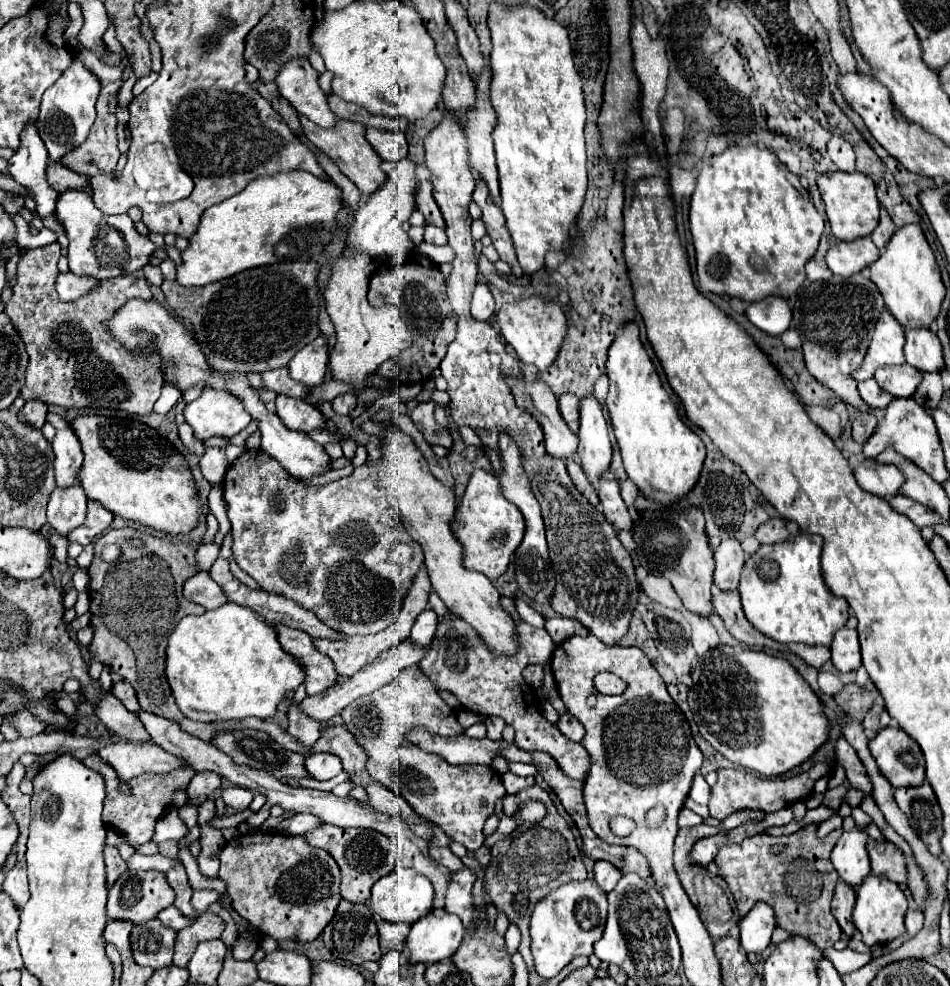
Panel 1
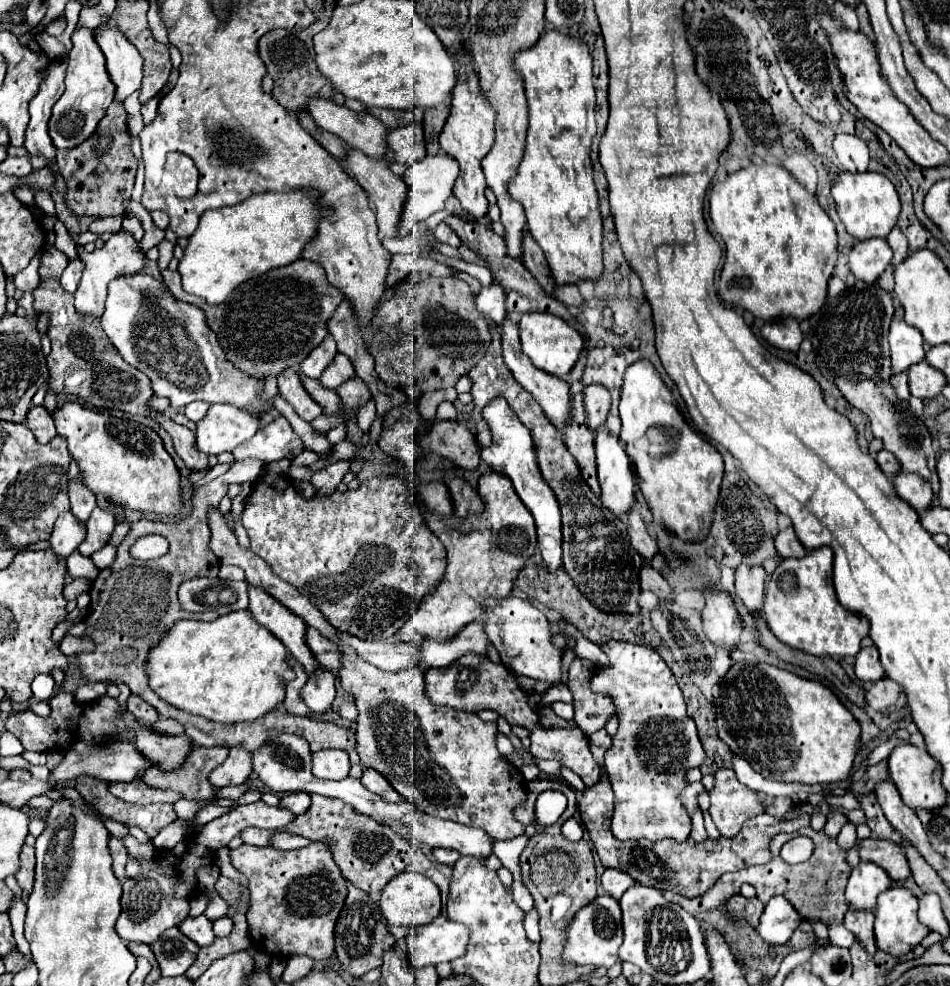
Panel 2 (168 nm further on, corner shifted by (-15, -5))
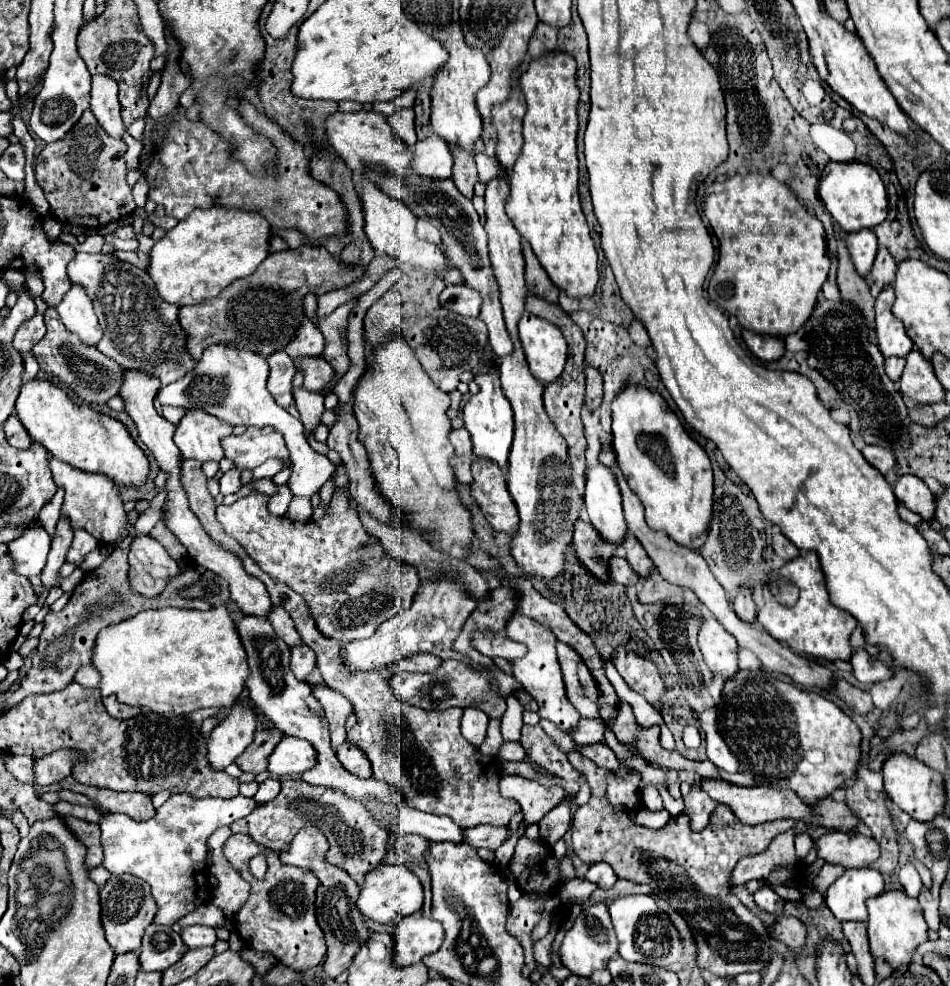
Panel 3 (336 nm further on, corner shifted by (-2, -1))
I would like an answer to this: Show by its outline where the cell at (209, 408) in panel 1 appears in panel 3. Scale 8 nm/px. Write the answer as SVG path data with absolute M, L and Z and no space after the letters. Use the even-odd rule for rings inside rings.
M186 411L176 425L174 443L182 451L184 459L196 459L200 463L220 461L224 457L220 439L232 433L232 425L206 411Z

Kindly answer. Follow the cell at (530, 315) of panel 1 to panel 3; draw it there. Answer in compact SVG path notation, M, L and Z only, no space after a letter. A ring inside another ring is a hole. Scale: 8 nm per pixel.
M524 313L518 323L518 333L532 375L542 383L556 381L566 363L566 341L558 327Z

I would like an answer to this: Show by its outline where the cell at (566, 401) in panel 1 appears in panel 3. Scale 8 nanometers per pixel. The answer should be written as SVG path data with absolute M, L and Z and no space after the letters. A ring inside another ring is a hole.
M586 367L586 407L596 411L602 403L602 373L594 367Z

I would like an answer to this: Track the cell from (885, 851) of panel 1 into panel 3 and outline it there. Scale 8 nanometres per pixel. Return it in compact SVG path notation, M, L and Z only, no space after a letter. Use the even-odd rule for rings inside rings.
M828 831L814 841L814 847L818 849L818 859L832 865L842 865L844 869L870 867L870 863L880 857L878 843L858 831Z

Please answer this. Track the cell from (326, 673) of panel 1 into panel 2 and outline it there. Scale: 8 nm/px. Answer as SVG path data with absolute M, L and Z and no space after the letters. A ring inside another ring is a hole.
M249 587L249 611L255 621L281 639L307 675L315 675L315 671L319 671L315 655L311 655L307 643L303 643L303 631L307 631L307 623L303 623L303 619L287 611L287 607L257 587Z

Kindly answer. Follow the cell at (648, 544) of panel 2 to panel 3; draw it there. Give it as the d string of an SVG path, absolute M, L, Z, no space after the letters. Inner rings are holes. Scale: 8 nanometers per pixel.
M628 533L628 537L626 537L626 541L624 541L622 547L626 549L626 561L630 563L630 567L632 567L642 579L648 577L648 575L652 573L652 569L654 569L654 563L650 563L650 557L646 555L646 551L644 551L644 547L638 543L638 539L634 539L634 535Z

